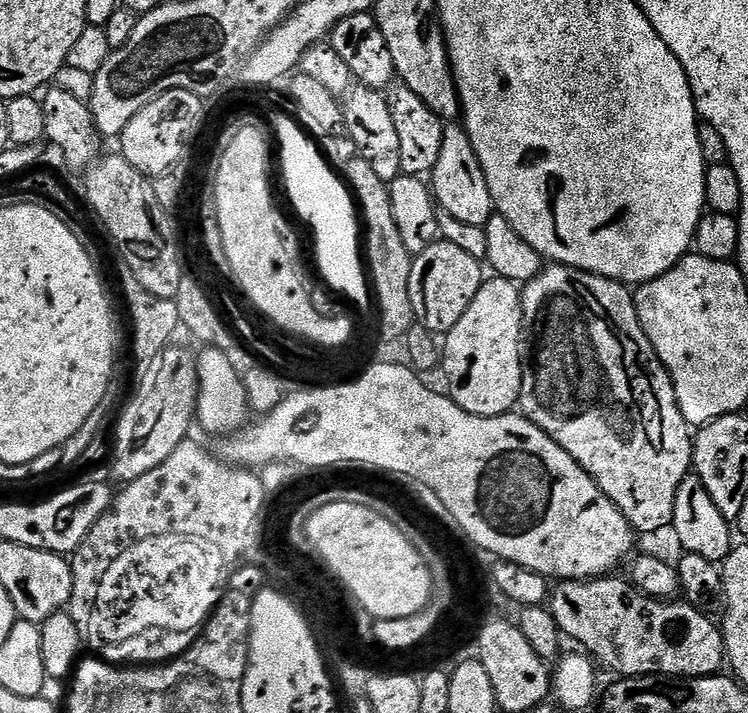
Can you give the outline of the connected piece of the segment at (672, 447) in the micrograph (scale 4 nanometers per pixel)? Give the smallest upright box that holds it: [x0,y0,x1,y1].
[519,264,694,533]

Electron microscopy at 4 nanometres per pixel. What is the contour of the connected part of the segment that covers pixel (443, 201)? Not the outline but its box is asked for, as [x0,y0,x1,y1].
[430,127,494,228]

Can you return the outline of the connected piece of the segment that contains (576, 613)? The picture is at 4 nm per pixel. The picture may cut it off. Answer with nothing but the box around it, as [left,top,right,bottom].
[546,578,726,678]

